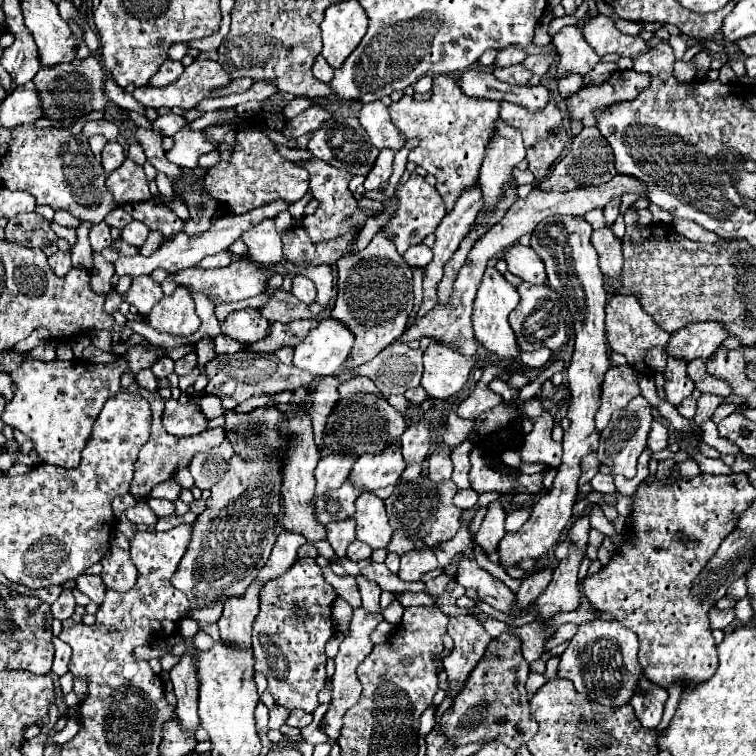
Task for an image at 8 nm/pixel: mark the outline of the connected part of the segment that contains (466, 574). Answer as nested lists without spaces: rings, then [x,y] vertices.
[[[462,558],[458,572],[456,572],[456,582],[464,588],[474,588],[478,592],[478,598],[488,602],[500,612],[510,614],[512,604],[514,604],[514,592],[494,578],[490,572],[482,570],[474,558]]]

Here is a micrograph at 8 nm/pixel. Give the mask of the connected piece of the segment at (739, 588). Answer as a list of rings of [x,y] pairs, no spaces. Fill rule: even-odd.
[[[738,578],[726,592],[726,598],[732,598],[732,600],[742,600],[746,596],[746,582],[744,578]]]

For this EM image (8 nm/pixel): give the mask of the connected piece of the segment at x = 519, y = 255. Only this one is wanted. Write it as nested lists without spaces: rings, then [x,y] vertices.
[[[514,244],[510,250],[504,252],[504,260],[508,264],[508,270],[516,276],[520,276],[524,282],[530,284],[544,284],[546,282],[546,270],[544,262],[538,258],[538,254],[522,244]]]

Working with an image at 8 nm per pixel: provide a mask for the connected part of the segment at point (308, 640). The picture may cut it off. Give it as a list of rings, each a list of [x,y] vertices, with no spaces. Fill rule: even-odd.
[[[300,558],[286,574],[268,582],[260,592],[260,612],[252,626],[254,670],[268,678],[268,692],[284,708],[314,712],[318,706],[316,696],[324,688],[326,680],[324,646],[334,634],[330,618],[334,600],[336,590],[324,580],[322,568],[314,558]],[[296,606],[300,606],[304,618],[296,618]]]

